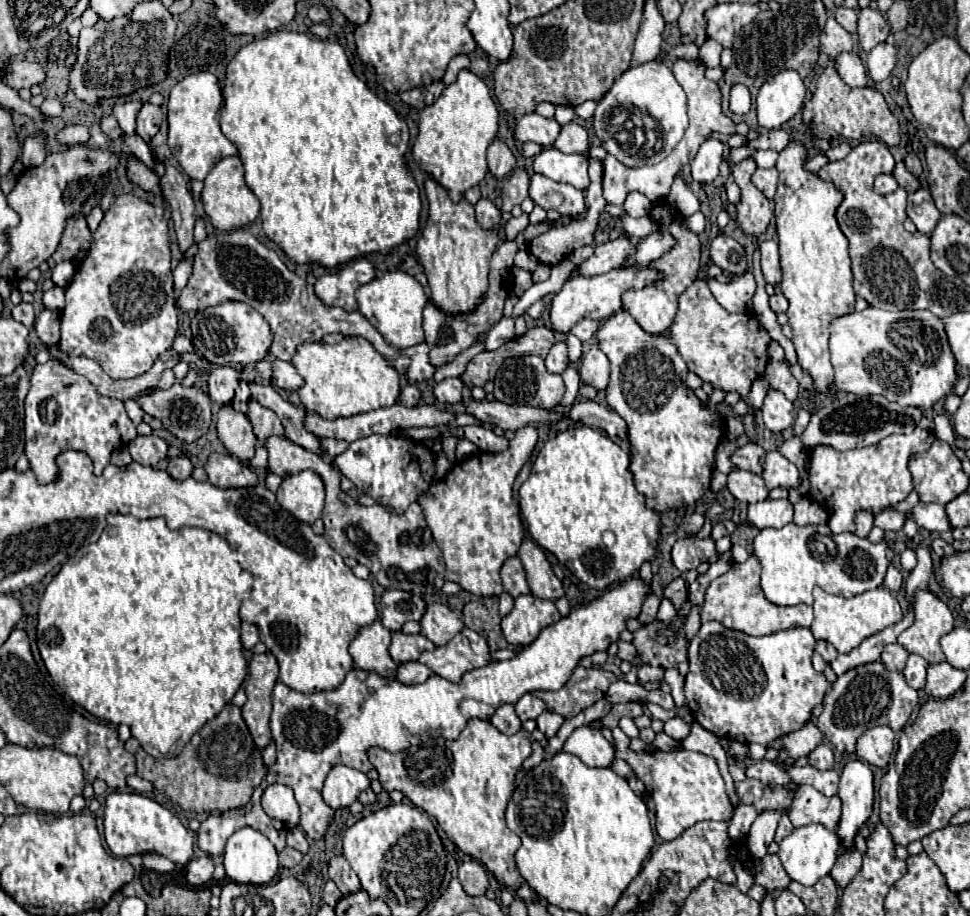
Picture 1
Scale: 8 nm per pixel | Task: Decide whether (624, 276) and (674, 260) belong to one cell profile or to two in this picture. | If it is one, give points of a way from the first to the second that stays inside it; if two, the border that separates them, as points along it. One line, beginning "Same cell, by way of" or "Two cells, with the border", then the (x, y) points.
Two cells, with the border (622, 308), (622, 294), (625, 291), (632, 288), (642, 289), (659, 282), (659, 279), (663, 278), (663, 274), (660, 271), (647, 266)

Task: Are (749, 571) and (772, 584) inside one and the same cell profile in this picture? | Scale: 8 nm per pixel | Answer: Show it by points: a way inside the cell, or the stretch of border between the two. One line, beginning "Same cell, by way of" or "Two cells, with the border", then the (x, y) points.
Two cells, with the border (752, 554), (758, 559), (759, 565), (761, 566), (760, 584), (764, 596), (771, 603), (780, 606), (795, 606), (800, 604), (807, 604), (813, 606)

